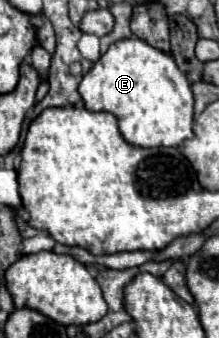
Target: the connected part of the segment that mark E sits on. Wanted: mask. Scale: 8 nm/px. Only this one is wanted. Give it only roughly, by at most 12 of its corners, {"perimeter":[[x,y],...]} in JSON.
{"perimeter":[[122,39],[78,87],[136,147],[192,139],[194,93],[174,57]]}

